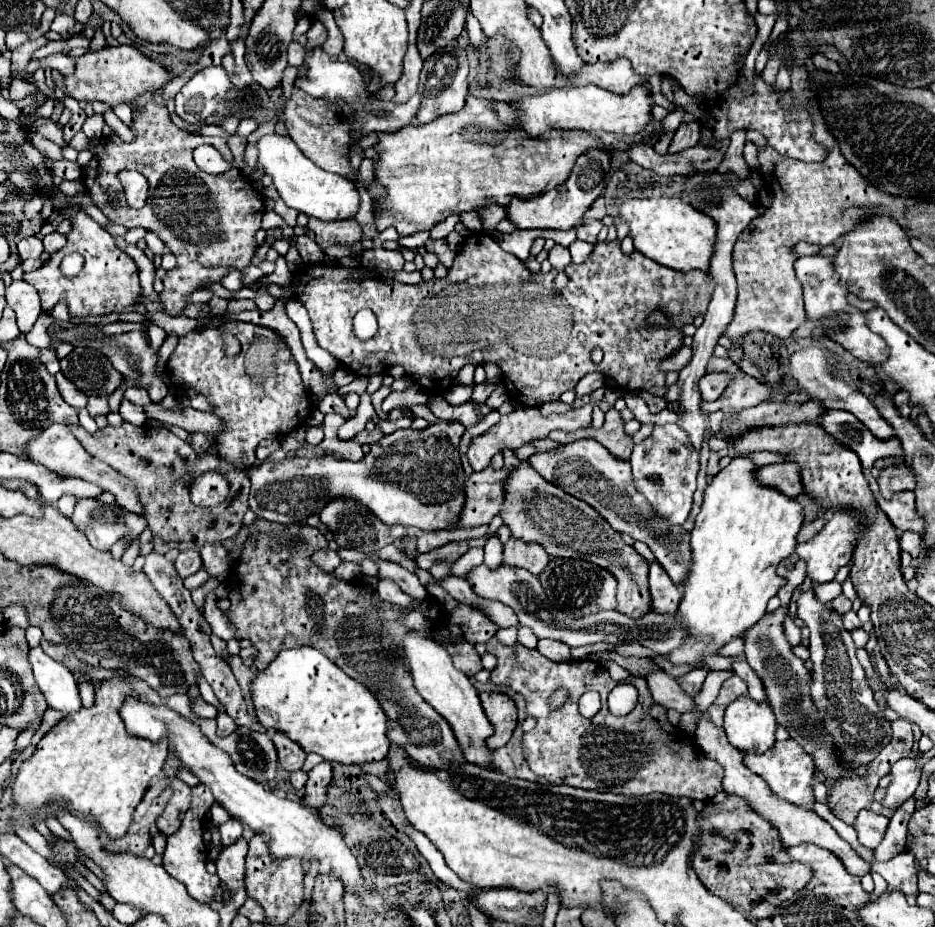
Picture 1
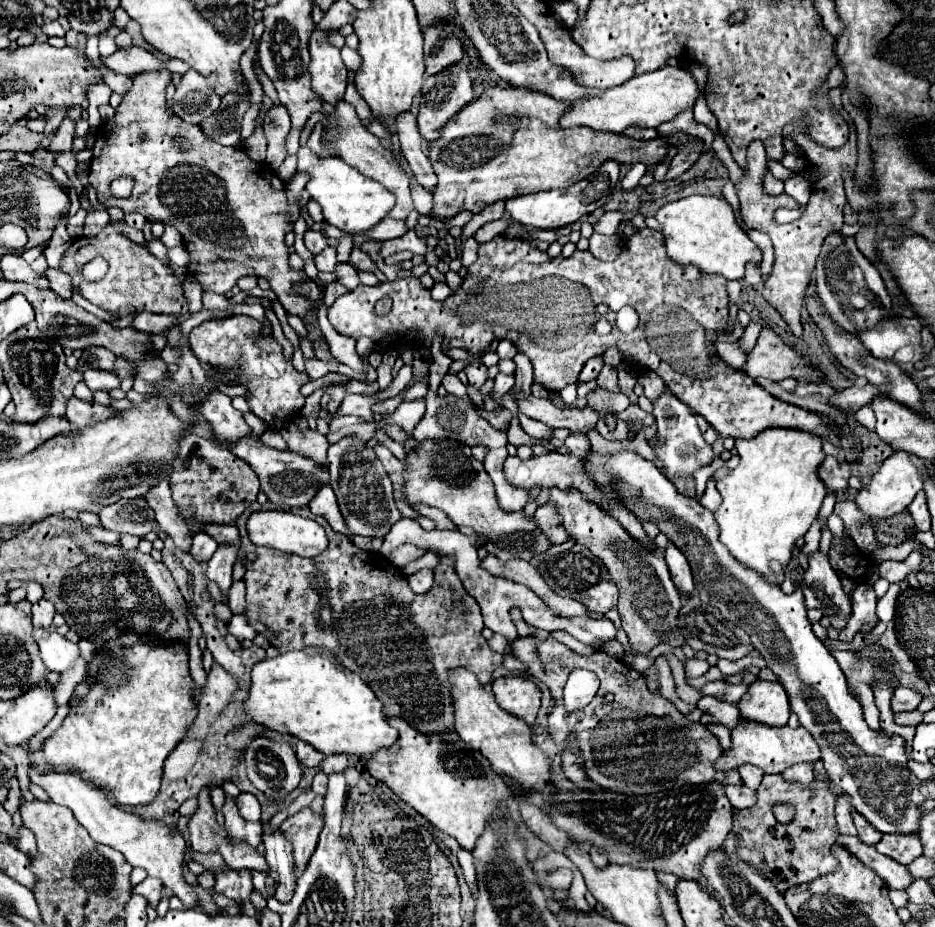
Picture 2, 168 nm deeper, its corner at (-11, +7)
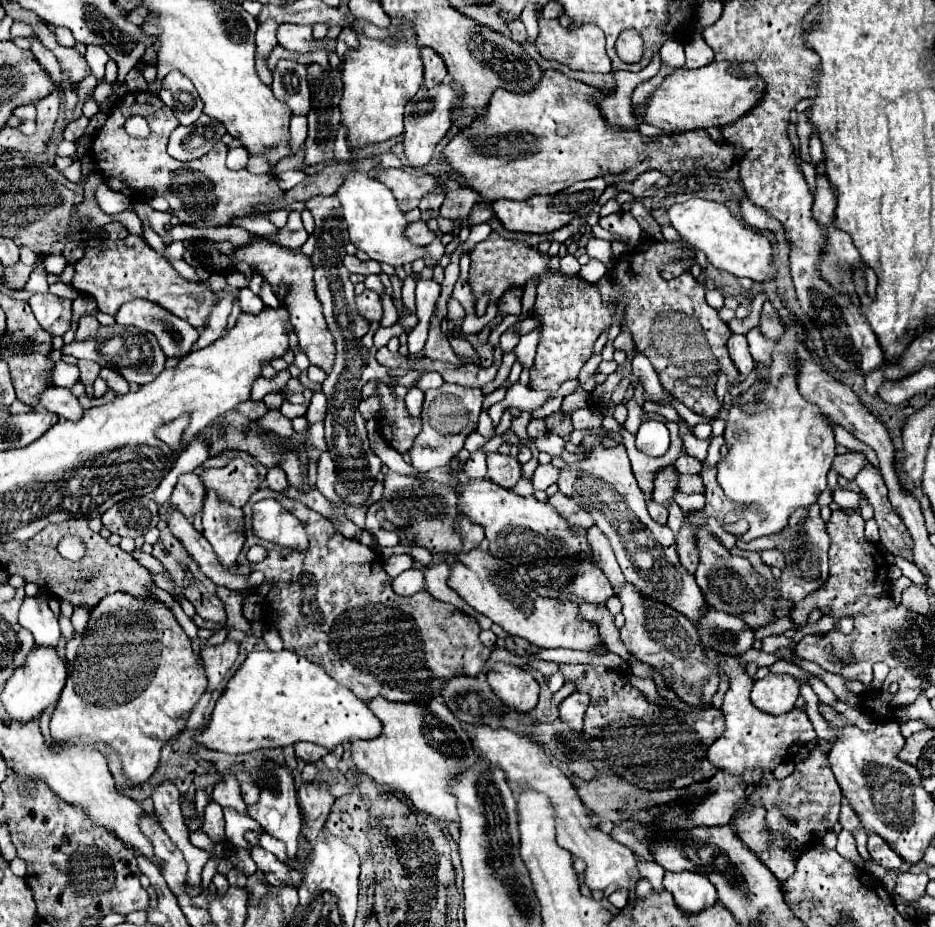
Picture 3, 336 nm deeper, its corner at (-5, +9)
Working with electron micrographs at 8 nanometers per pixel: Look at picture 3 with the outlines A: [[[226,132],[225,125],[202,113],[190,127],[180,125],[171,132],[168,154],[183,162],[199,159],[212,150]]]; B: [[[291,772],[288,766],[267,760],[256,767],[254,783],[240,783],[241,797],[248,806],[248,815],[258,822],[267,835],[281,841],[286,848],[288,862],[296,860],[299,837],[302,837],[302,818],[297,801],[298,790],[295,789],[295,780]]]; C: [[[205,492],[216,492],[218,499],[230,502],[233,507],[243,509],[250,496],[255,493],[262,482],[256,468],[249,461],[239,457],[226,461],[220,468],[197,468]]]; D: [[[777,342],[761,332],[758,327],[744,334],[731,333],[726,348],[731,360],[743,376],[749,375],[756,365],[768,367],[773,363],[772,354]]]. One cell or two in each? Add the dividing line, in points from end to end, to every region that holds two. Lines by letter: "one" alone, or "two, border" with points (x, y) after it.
A: one
B: two, border (253, 783), (258, 787), (259, 796), (256, 802), (248, 807)
C: one
D: two, border (747, 338), (748, 350), (755, 365)

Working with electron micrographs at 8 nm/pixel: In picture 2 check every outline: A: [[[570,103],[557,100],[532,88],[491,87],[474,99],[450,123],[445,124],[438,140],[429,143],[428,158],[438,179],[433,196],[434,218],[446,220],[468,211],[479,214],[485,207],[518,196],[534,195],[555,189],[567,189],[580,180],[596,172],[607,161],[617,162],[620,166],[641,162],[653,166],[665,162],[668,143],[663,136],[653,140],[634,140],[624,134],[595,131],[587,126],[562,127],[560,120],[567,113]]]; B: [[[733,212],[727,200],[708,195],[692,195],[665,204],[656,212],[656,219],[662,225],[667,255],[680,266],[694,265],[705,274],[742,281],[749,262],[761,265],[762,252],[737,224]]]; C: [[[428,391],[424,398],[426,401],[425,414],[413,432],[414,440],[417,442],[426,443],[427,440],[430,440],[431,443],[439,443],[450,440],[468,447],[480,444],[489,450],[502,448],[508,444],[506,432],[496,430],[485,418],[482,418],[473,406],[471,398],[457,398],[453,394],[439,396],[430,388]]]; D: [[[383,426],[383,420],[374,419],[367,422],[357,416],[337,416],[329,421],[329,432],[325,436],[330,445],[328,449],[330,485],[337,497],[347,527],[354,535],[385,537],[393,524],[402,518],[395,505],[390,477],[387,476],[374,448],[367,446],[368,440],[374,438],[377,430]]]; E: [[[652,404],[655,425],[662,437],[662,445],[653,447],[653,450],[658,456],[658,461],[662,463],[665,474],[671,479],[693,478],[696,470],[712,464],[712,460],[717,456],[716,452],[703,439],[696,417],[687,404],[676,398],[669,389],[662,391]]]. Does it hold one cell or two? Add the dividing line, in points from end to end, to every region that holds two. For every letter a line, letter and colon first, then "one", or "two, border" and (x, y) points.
A: one
B: one
C: one
D: two, border (366, 442), (354, 435), (345, 435), (334, 443), (329, 444)
E: one

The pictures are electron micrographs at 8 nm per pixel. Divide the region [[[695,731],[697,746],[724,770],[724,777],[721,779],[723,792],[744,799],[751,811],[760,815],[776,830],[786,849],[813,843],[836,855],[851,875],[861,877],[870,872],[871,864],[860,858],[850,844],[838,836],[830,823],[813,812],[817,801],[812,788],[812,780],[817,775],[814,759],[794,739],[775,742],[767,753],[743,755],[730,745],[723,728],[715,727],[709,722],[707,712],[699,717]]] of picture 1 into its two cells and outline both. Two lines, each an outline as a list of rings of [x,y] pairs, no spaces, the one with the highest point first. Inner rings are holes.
[[[707,712],[699,717],[695,731],[694,736],[697,746],[703,751],[704,755],[713,759],[713,762],[718,762],[721,765],[721,770],[724,770],[724,777],[721,779],[723,792],[744,799],[751,811],[760,815],[761,818],[765,819],[765,822],[769,823],[773,830],[776,830],[782,845],[786,849],[804,843],[813,843],[817,847],[827,849],[827,851],[831,851],[836,855],[851,875],[861,877],[865,873],[870,872],[871,864],[860,858],[856,851],[850,847],[850,844],[838,836],[838,833],[831,827],[830,823],[819,817],[815,812],[801,810],[800,807],[792,806],[791,803],[783,802],[783,799],[777,798],[770,790],[770,787],[767,787],[764,779],[752,773],[744,765],[744,755],[730,745],[723,728],[715,727],[713,723],[709,722]]]
[[[789,738],[787,741],[775,742],[767,753],[744,755],[744,765],[752,773],[764,779],[767,787],[770,787],[777,798],[783,799],[783,802],[791,803],[792,806],[800,807],[801,810],[813,812],[817,801],[814,799],[812,788],[812,780],[817,775],[814,759],[794,739]]]

